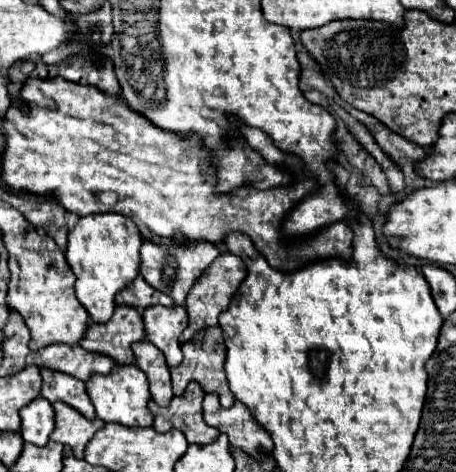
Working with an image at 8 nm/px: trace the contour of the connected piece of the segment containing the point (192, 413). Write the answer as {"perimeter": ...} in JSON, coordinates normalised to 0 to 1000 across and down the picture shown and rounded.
{"perimeter":[[[417,809],[408,831],[399,839],[382,839],[364,864],[329,847],[325,864],[338,877],[333,907],[342,915],[368,915],[386,907],[408,924],[412,941],[465,936],[482,915],[447,894],[443,847],[447,847],[447,826],[439,822],[434,809]]]}

